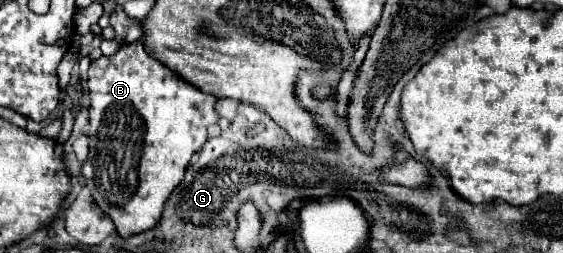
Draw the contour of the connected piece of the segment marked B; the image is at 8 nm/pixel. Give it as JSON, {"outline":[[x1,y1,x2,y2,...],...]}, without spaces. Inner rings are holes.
{"outline":[[136,41,136,43,130,43,130,45,122,45,122,49,118,49,112,57,102,57,102,59,96,59,90,63,90,69,88,69,88,89,90,89,90,129,88,129,88,159,82,163,82,177,86,181,86,187,90,189,92,193,92,199,94,203,114,221,116,225,116,233,120,237,132,237,132,235,138,235,142,231,148,231,152,229,160,217,162,217,162,209,164,209,164,201,168,201,172,189,176,189,176,185,180,185,180,181,184,179,184,173,186,173,186,167,188,167,188,161,192,157,192,153,196,153,208,139,208,125,216,123,218,121,218,113,214,111,214,103,216,103,216,97,214,95,206,95,202,93,200,89,196,89,194,85,186,83,184,79,178,79,178,75,174,71,170,71,166,65,162,65,160,61,152,59,148,53,146,53,146,47,142,41]]}

